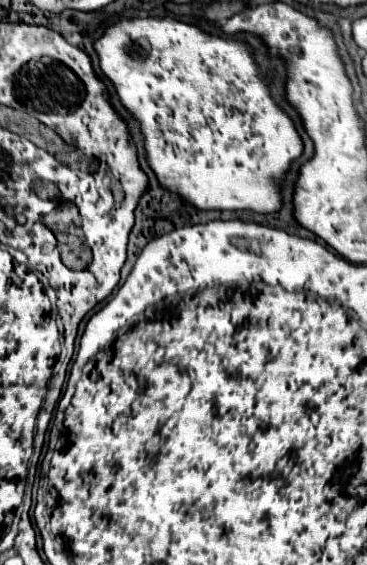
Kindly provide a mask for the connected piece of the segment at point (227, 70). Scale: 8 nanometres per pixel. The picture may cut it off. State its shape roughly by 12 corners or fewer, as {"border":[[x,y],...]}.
{"border":[[94,41],[162,189],[276,213],[304,153],[248,43]]}

